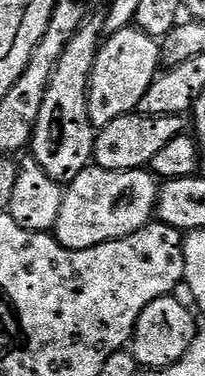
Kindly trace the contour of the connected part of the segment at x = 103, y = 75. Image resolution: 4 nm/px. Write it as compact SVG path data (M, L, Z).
M136 26L106 36L101 41L96 62L92 66L87 94L88 118L95 129L116 122L116 118L138 112L140 98L148 86L157 78L162 64L162 50L159 41Z

